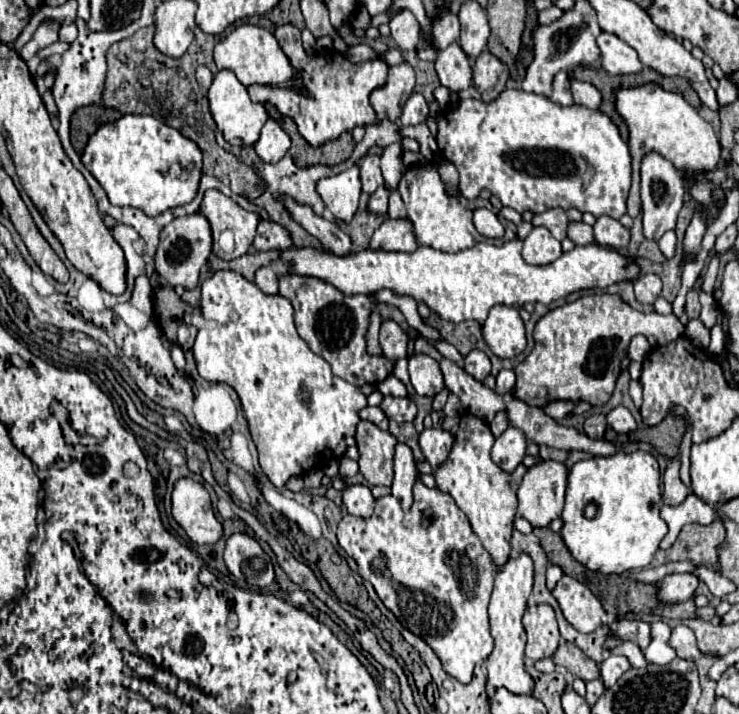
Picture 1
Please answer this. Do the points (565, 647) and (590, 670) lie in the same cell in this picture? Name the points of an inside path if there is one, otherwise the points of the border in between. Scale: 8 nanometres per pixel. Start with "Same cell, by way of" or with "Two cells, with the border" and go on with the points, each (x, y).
Same cell, by way of (575, 661)

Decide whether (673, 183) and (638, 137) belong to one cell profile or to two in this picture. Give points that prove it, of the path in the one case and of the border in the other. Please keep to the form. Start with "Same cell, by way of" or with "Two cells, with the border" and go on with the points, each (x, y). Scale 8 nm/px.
Two cells, with the border (642, 212), (640, 165), (642, 157), (647, 152), (655, 151), (662, 154), (673, 162), (677, 170), (684, 176)

